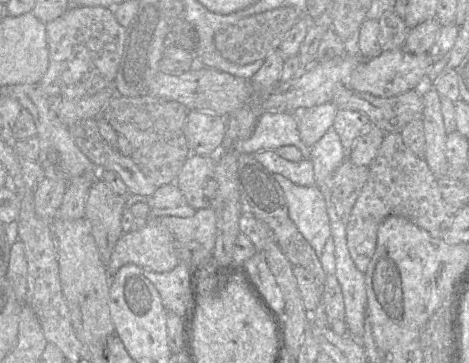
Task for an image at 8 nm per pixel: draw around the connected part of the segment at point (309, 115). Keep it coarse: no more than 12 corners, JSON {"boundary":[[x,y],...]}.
{"boundary":[[326,102],[295,111],[303,143],[312,147],[333,126],[338,108]]}

